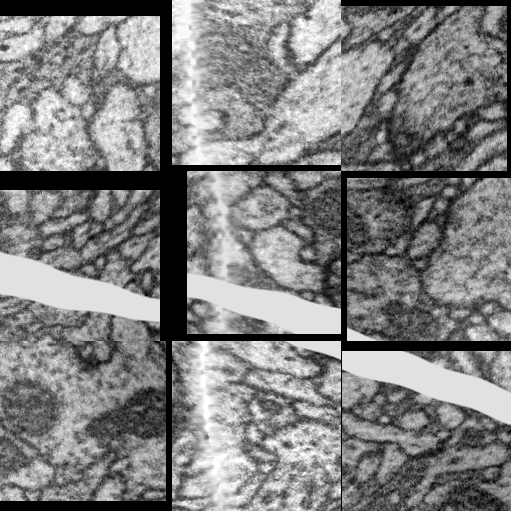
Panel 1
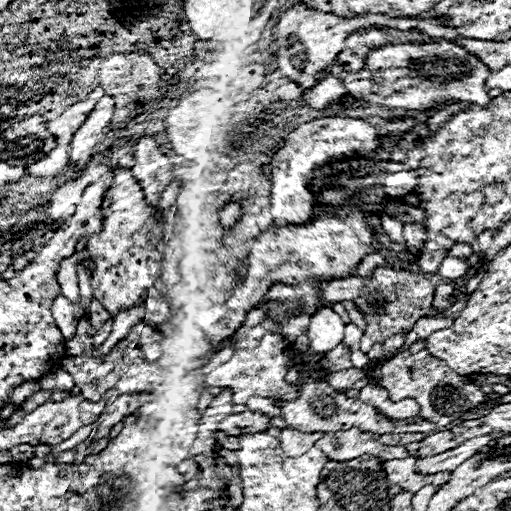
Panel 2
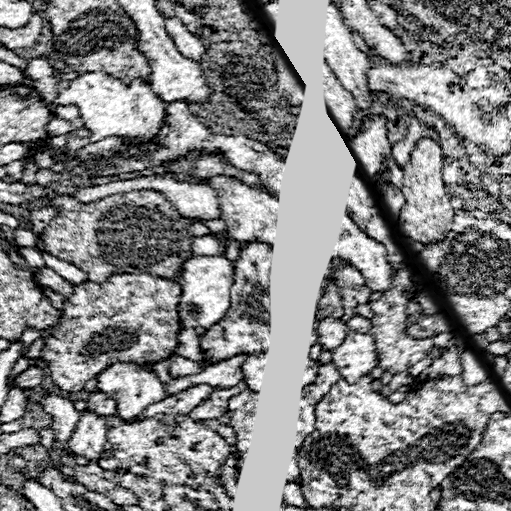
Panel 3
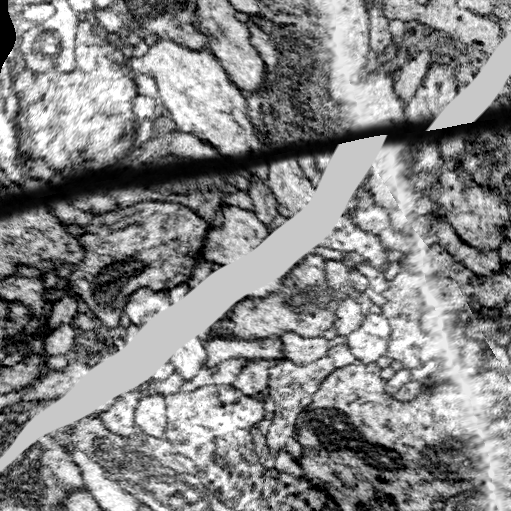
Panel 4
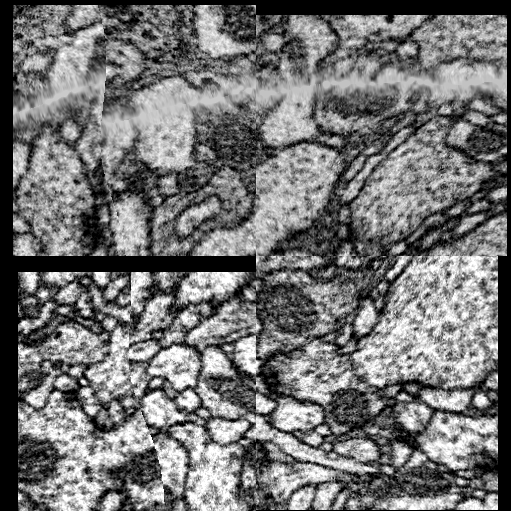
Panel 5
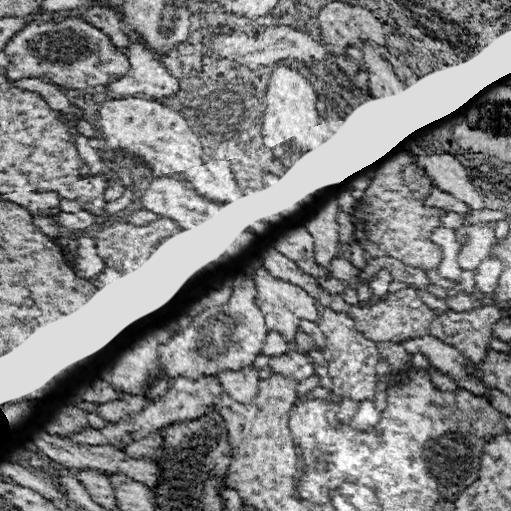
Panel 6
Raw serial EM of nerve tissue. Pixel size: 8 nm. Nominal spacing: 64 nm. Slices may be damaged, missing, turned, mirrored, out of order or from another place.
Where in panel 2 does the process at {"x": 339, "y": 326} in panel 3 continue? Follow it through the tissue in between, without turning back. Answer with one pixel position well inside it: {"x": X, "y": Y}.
{"x": 260, "y": 404}

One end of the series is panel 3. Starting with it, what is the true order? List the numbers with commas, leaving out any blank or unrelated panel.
3, 4, 1, 5, 6, 2

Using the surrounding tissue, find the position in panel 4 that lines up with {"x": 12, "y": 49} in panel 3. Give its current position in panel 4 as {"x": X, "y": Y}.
{"x": 98, "y": 2}

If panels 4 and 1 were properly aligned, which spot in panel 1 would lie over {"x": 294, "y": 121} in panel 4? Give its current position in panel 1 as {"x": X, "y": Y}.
{"x": 236, "y": 78}

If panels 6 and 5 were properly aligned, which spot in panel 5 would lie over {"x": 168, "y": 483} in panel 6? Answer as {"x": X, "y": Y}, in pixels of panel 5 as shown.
{"x": 273, "y": 491}

